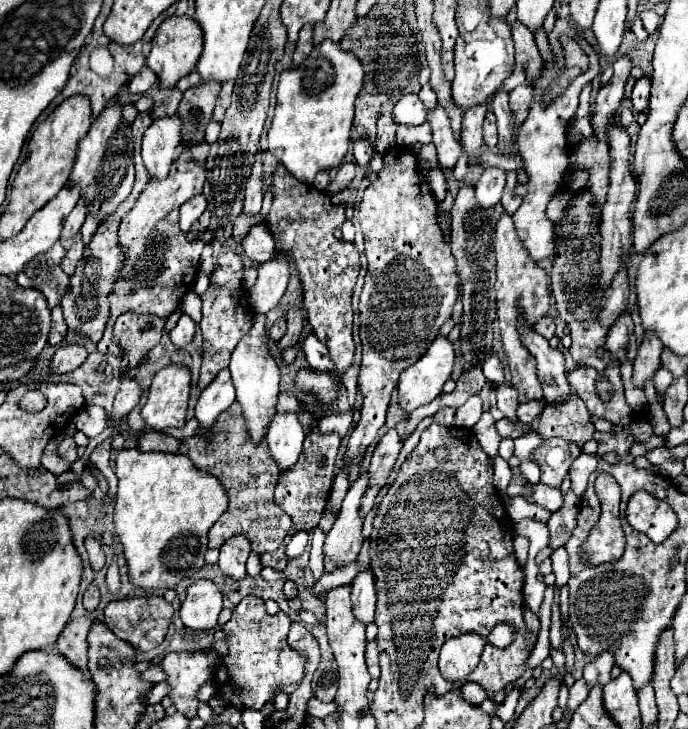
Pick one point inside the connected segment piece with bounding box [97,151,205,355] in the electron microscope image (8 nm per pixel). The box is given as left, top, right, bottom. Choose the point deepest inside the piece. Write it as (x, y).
(161, 261)

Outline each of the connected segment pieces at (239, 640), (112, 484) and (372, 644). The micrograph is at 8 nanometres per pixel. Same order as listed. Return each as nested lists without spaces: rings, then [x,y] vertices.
[[[245,597],[233,609],[233,617],[225,623],[223,631],[227,635],[229,655],[221,657],[213,681],[225,701],[231,701],[239,709],[261,709],[277,689],[291,695],[299,687],[305,659],[287,645],[287,615],[283,611],[269,615],[263,599]]]
[[[107,439],[95,447],[95,451],[91,453],[91,461],[93,465],[107,477],[109,481],[109,491],[107,491],[107,503],[113,503],[115,499],[115,491],[117,491],[117,475],[115,471],[111,469],[111,463],[109,463],[109,453],[111,453],[111,443],[107,443]]]
[[[369,641],[367,643],[367,667],[369,667],[369,673],[373,679],[379,679],[379,647],[377,647],[377,641]]]

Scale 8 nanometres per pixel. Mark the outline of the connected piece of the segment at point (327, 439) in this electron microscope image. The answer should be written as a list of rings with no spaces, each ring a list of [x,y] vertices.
[[[313,419],[311,423],[311,433],[305,439],[303,451],[295,463],[295,467],[283,471],[279,475],[279,483],[275,487],[275,503],[279,507],[283,507],[283,511],[287,511],[291,515],[292,528],[285,537],[279,549],[271,551],[271,553],[263,553],[261,555],[261,563],[265,567],[273,567],[275,571],[283,571],[287,565],[287,555],[285,549],[289,539],[297,533],[297,531],[310,532],[317,527],[325,505],[327,505],[327,497],[329,497],[329,489],[333,485],[333,477],[335,477],[335,459],[337,459],[337,449],[339,449],[341,437],[337,433],[321,433],[319,431],[319,419]]]

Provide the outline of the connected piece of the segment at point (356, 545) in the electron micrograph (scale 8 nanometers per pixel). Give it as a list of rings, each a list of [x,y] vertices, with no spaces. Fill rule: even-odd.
[[[363,473],[349,487],[349,491],[347,491],[347,495],[343,499],[341,513],[335,519],[331,531],[327,533],[327,539],[325,539],[325,545],[323,545],[323,553],[325,553],[325,559],[331,559],[335,563],[335,567],[345,567],[351,561],[355,561],[357,555],[359,555],[359,551],[361,551],[361,545],[365,541],[365,537],[361,533],[361,529],[363,529],[363,515],[359,515],[359,499],[363,499],[363,491],[367,491],[367,473]]]

